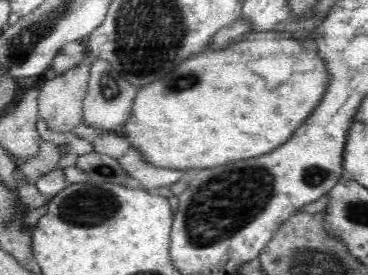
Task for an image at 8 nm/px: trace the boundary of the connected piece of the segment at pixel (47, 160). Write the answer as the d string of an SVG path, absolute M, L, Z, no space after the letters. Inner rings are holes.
M42 141L37 155L26 160L17 169L25 176L27 182L36 184L40 175L48 174L48 172L56 167L58 160L66 155L66 145L54 145Z

